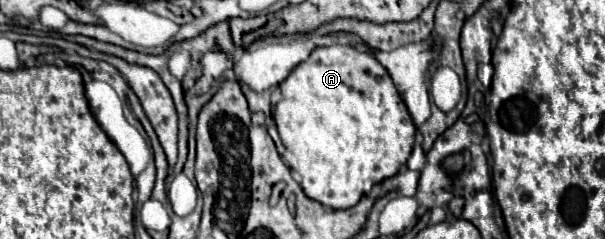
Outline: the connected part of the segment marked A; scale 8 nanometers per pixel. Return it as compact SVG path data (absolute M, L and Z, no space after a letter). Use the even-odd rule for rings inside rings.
M350 44L316 48L310 58L296 66L280 84L280 94L280 102L274 106L274 122L282 144L292 154L288 166L300 174L306 196L328 208L344 210L354 206L376 182L394 176L412 152L416 124L390 74L372 52L360 52Z

